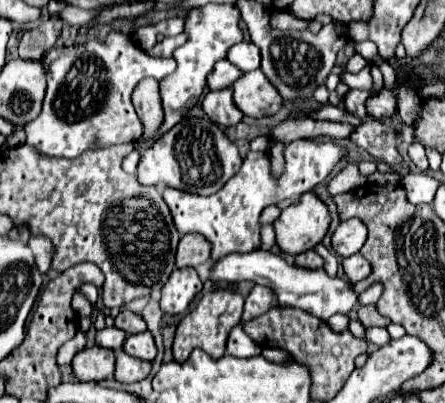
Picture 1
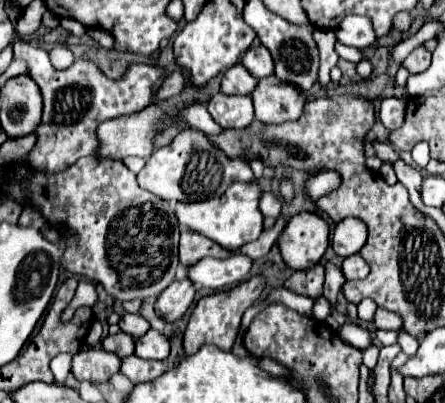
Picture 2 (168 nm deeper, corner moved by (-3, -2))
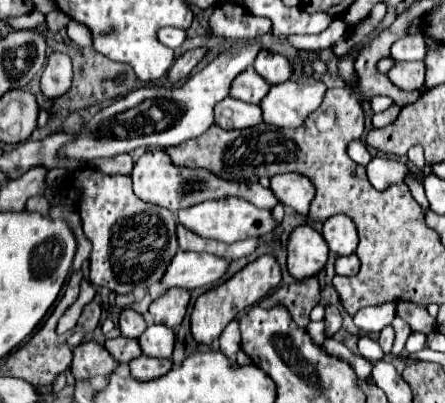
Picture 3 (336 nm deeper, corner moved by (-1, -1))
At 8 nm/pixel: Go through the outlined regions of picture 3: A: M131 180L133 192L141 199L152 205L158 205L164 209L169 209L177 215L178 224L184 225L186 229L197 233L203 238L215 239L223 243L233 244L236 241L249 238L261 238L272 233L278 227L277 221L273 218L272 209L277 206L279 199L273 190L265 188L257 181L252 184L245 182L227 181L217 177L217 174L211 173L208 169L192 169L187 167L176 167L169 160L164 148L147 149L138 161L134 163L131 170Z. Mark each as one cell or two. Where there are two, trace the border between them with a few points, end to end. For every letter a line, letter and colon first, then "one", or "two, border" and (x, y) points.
A: two, border (270, 210), (260, 208), (244, 198), (230, 195), (202, 200), (182, 208), (177, 214)

